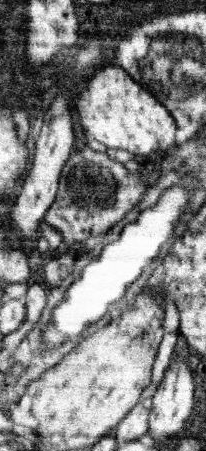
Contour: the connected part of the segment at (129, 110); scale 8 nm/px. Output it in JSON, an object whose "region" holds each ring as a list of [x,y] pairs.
{"region":[[[102,67],[88,79],[78,93],[78,123],[86,135],[104,144],[107,148],[128,150],[135,155],[149,155],[159,149],[168,151],[174,143],[176,123],[160,105],[154,94],[140,82],[126,75],[120,67]]]}

